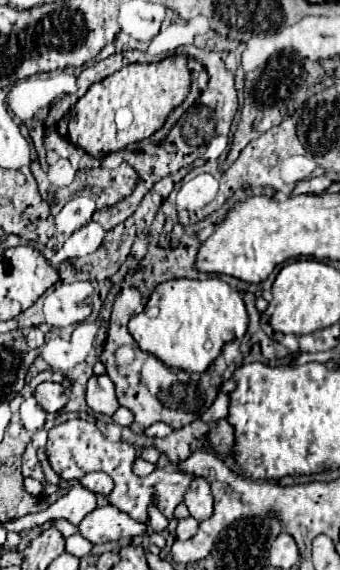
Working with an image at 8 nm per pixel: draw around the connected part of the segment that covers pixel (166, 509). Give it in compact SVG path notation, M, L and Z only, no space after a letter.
M71 419L61 425L55 425L49 431L49 441L47 441L47 457L53 467L53 471L63 477L65 481L81 479L87 473L93 471L105 471L113 481L115 487L109 495L109 503L115 505L117 509L129 513L133 519L147 523L149 519L149 505L157 505L159 511L171 519L175 507L183 501L183 495L191 483L191 475L185 475L181 471L165 471L165 469L155 469L155 473L147 477L139 477L133 473L133 463L137 459L137 451L131 443L127 441L117 441L111 443L103 437L103 433L97 429L95 423L83 421L83 419Z

